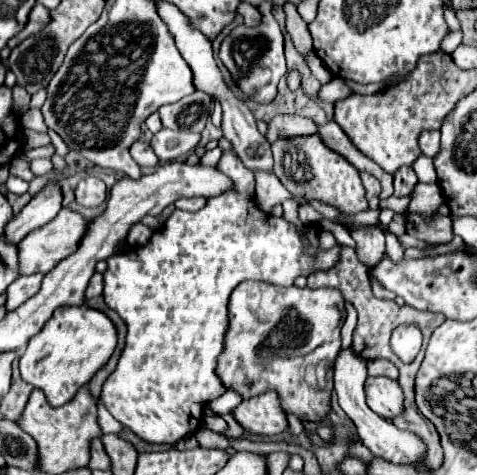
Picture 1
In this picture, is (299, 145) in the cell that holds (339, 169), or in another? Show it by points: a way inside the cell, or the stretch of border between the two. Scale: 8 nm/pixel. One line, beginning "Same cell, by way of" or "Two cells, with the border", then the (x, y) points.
Same cell, by way of (314, 155)

